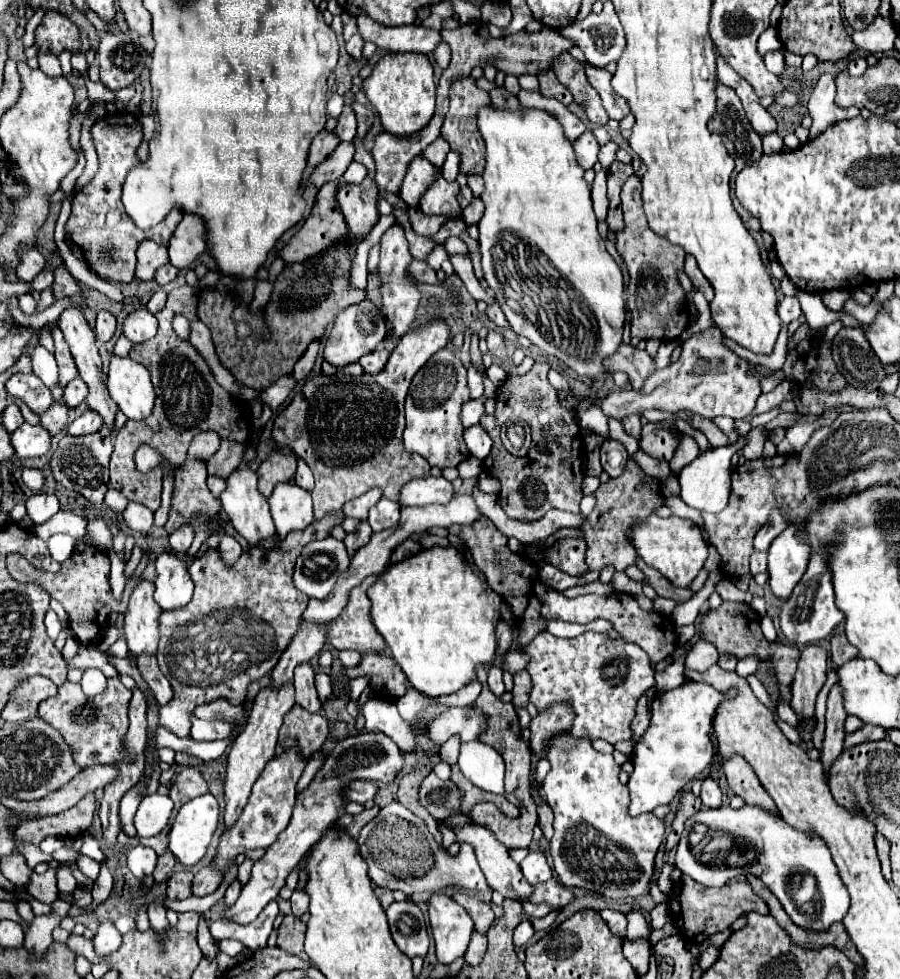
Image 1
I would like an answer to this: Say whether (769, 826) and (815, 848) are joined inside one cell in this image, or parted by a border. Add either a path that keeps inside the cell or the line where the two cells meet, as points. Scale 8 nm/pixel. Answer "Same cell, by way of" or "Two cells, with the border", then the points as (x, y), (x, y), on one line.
Same cell, by way of (803, 858)

